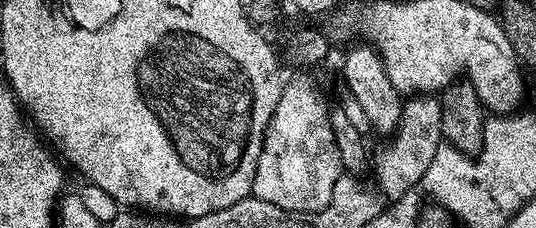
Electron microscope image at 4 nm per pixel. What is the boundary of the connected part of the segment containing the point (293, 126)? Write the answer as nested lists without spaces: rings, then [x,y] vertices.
[[[293,80],[281,89],[279,106],[275,106],[275,114],[268,117],[259,162],[255,166],[252,195],[263,202],[271,202],[271,206],[279,206],[288,212],[318,212],[331,202],[331,190],[335,190],[335,182],[343,174],[339,150],[336,148],[335,135],[329,121],[330,105],[313,89],[309,80]]]

